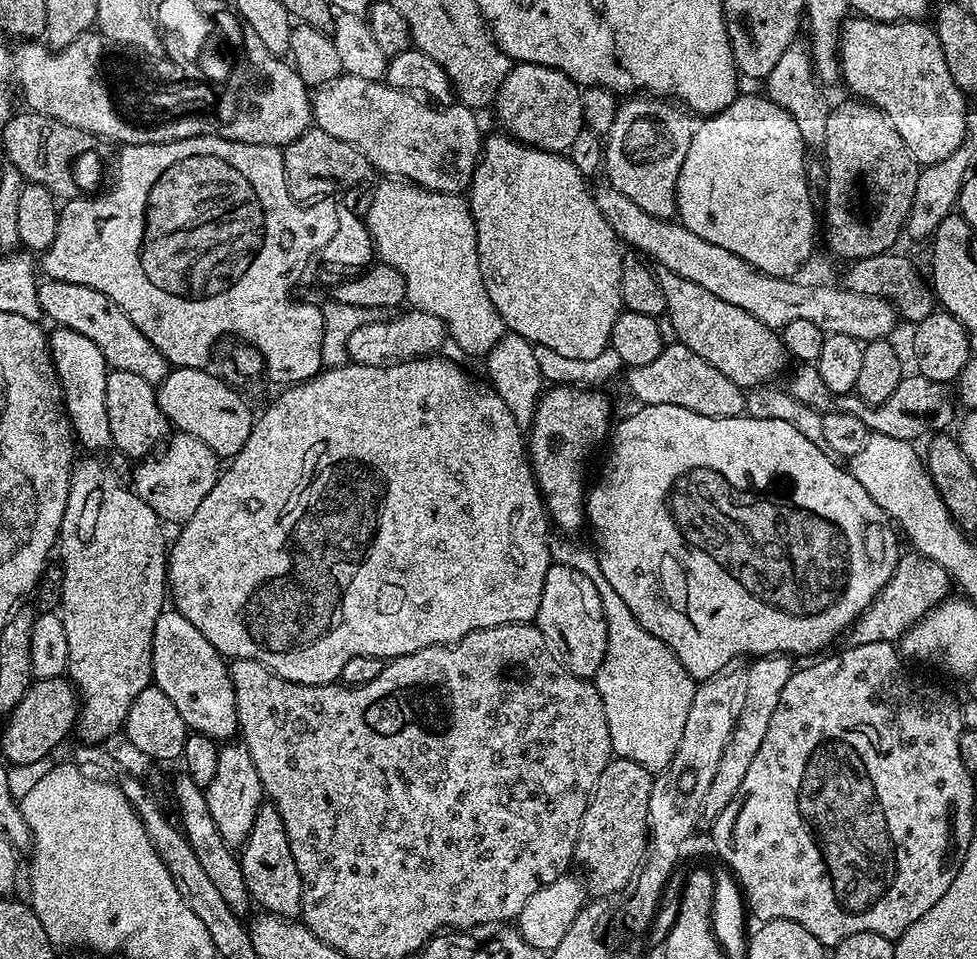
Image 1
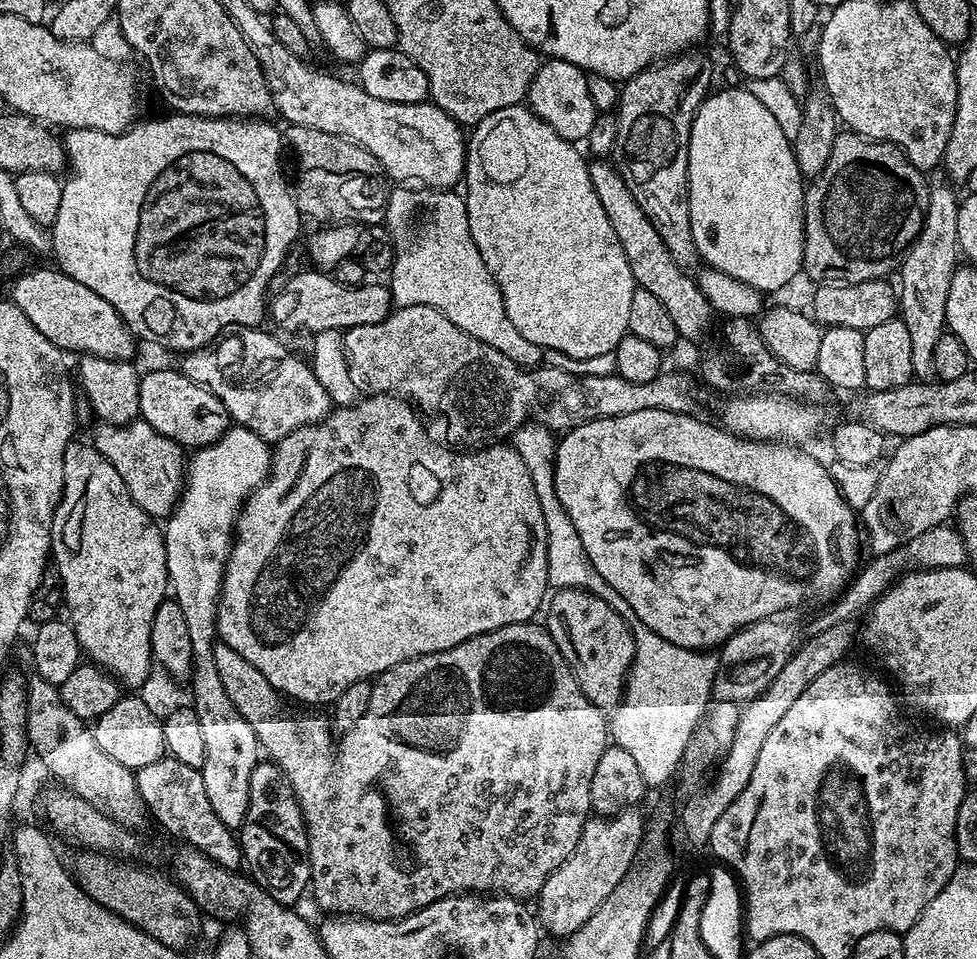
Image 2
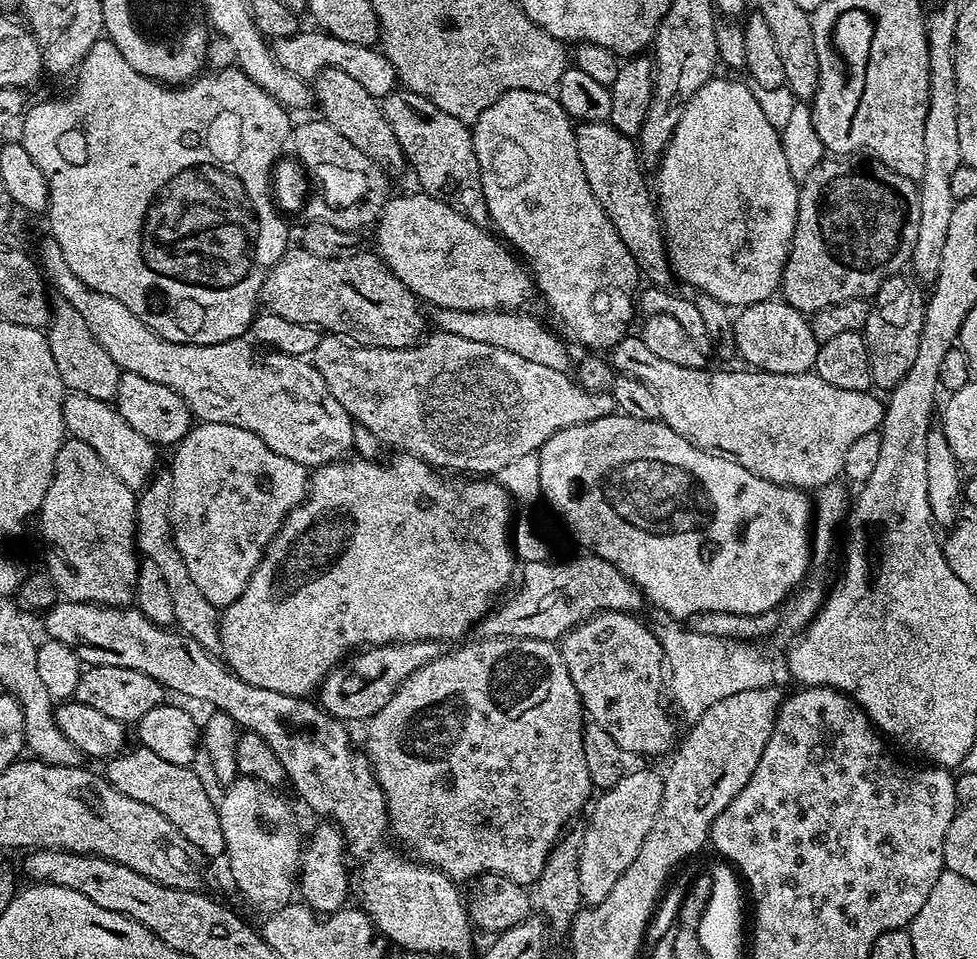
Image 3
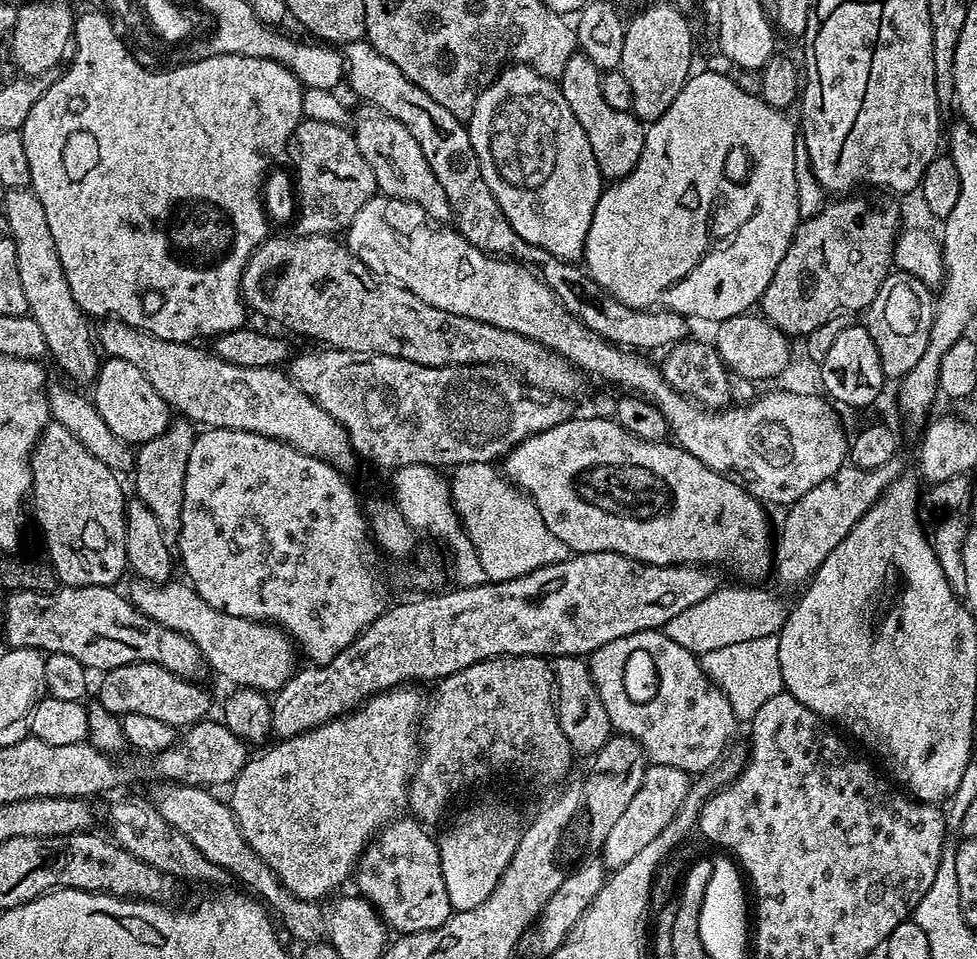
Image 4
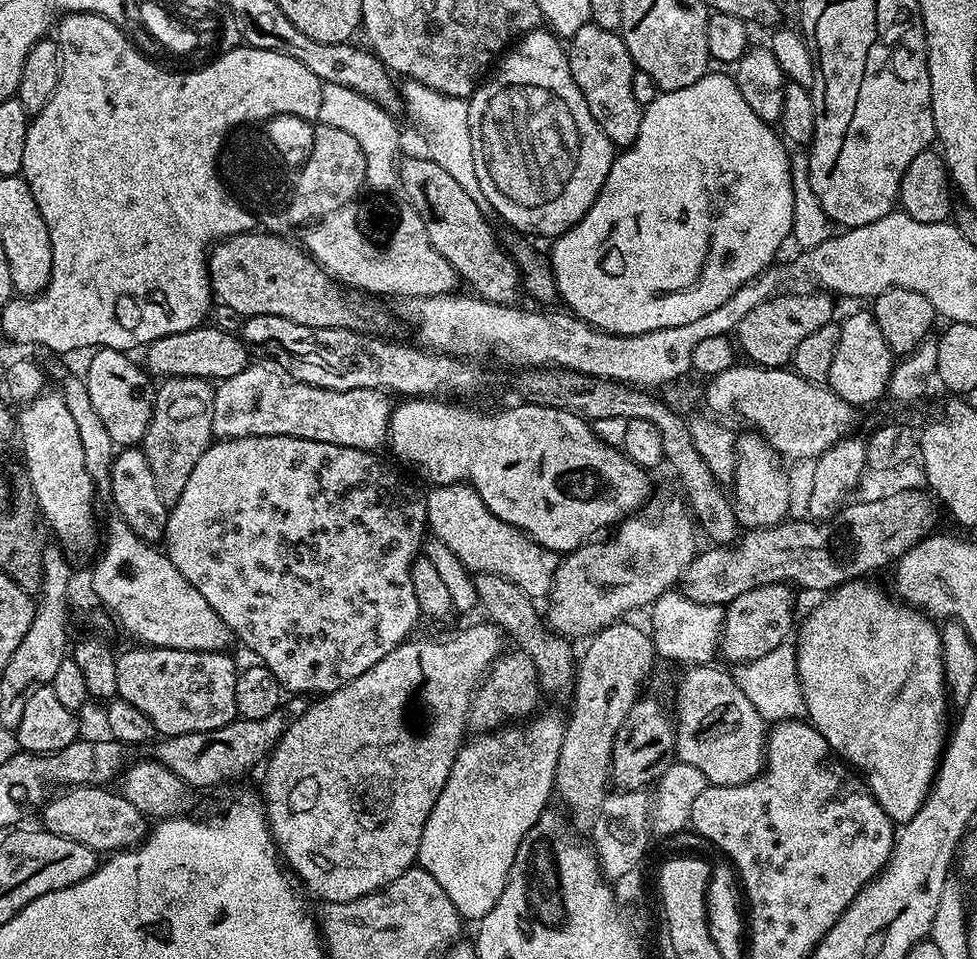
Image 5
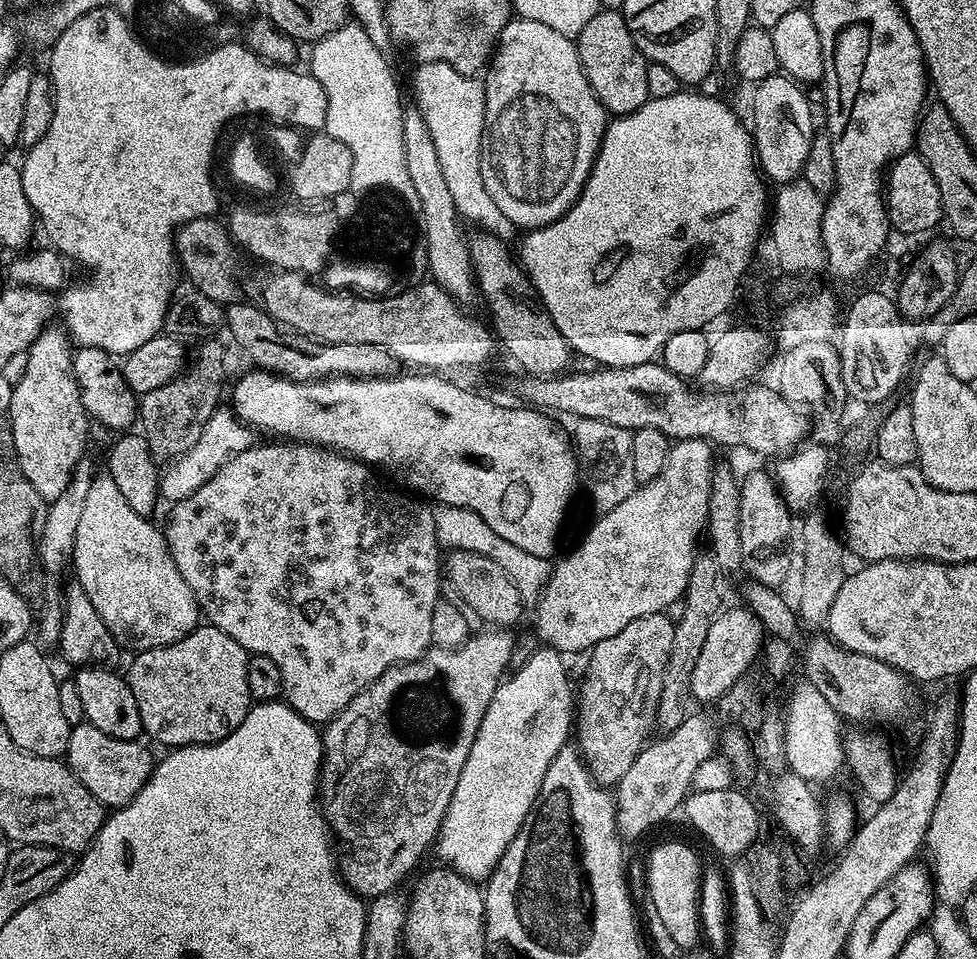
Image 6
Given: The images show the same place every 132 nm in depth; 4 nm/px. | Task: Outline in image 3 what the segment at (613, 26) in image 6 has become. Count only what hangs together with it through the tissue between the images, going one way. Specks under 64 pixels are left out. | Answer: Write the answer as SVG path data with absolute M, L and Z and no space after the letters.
M580 122L575 125L575 130L578 158L582 158L582 170L586 170L586 182L590 182L590 190L594 198L598 198L610 222L614 222L614 230L618 230L618 238L622 238L626 250L630 250L630 258L634 258L634 262L639 266L641 277L652 286L671 285L671 280L674 280L672 261L668 259L666 237L653 193L650 191L649 181L648 184L644 181L644 168L640 165L642 155L637 141L620 133L609 122Z

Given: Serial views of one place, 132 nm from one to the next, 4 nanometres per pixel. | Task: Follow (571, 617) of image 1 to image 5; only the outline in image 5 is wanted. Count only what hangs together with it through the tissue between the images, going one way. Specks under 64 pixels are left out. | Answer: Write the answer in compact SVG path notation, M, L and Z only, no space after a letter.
M697 664L683 669L684 677L676 688L674 756L681 764L698 766L709 785L733 788L760 775L766 751L766 722L735 679L714 667Z

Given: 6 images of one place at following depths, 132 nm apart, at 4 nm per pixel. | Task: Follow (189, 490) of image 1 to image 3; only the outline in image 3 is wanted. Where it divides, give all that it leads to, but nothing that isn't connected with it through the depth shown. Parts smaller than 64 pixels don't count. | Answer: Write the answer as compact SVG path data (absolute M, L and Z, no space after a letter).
M67 393L63 402L63 422L67 435L86 442L127 488L138 492L151 480L158 466L157 447L134 430L109 401L80 393Z

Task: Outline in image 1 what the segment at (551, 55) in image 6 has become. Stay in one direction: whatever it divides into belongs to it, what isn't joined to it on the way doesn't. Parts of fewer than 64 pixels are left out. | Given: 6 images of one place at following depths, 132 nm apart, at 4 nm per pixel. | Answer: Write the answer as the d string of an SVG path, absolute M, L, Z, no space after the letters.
M507 134L492 136L483 141L480 160L476 164L476 169L472 175L470 185L470 207L474 226L477 230L477 252L481 264L481 278L485 280L486 291L490 296L498 314L504 320L505 329L509 333L516 333L526 339L537 349L549 348L552 352L557 352L564 360L588 360L594 362L598 354L602 354L610 346L612 338L612 327L616 317L622 311L620 302L620 283L622 282L622 262L625 253L620 252L622 241L617 236L616 231L606 222L602 216L602 210L598 210L596 197L588 192L589 181L579 172L574 162L569 160L567 155L559 152L547 152L541 148L531 148Z

